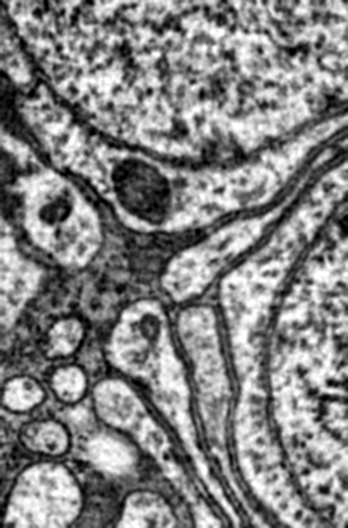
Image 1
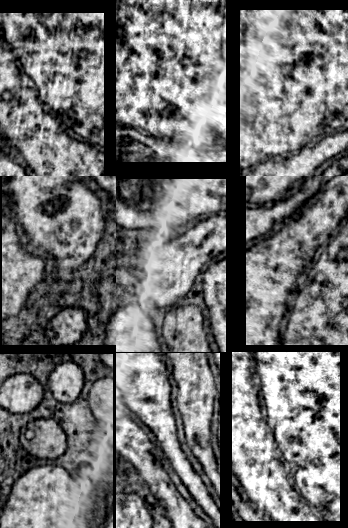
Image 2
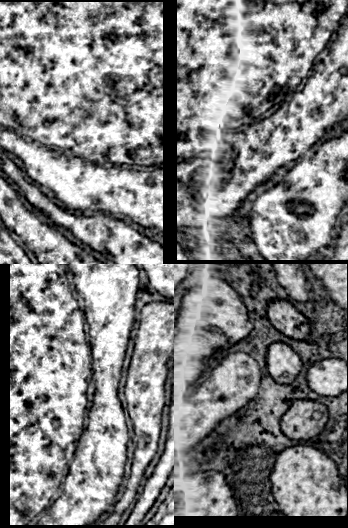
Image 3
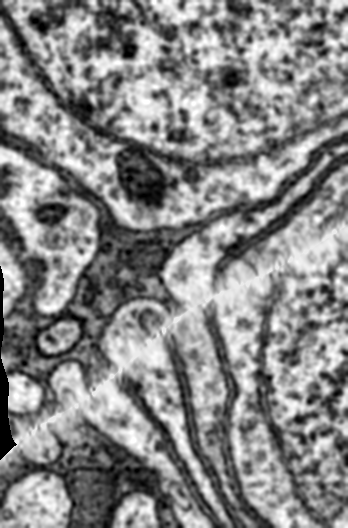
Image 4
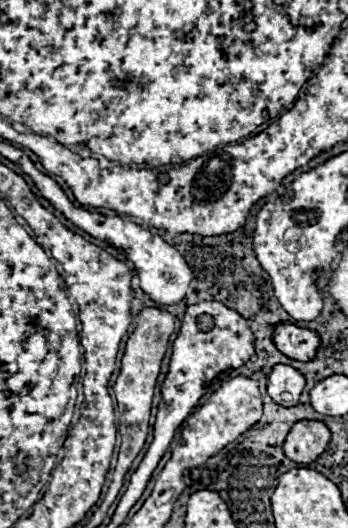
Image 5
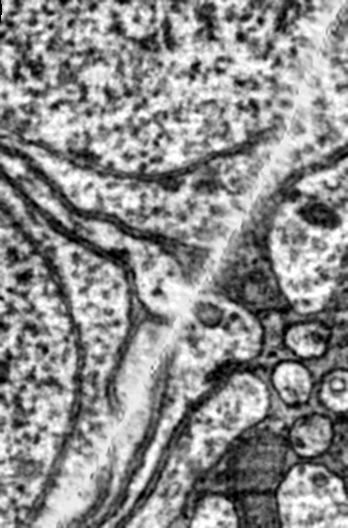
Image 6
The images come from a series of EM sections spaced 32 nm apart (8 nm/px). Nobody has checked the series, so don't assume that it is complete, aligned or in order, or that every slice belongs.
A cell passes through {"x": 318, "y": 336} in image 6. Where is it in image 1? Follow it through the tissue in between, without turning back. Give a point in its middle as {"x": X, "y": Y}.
{"x": 62, "y": 339}

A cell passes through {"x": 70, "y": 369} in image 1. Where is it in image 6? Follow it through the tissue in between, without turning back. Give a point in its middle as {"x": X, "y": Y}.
{"x": 294, "y": 382}

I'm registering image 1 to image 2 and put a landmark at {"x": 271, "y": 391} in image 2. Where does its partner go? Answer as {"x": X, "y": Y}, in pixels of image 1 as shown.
{"x": 278, "y": 397}

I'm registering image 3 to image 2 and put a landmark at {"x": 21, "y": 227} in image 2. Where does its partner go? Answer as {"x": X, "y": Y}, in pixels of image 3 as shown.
{"x": 331, "y": 229}

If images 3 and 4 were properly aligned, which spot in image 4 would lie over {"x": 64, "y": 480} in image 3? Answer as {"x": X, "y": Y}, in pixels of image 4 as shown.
{"x": 291, "y": 479}

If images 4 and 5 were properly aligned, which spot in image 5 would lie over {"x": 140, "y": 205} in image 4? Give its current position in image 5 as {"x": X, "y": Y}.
{"x": 212, "y": 208}

